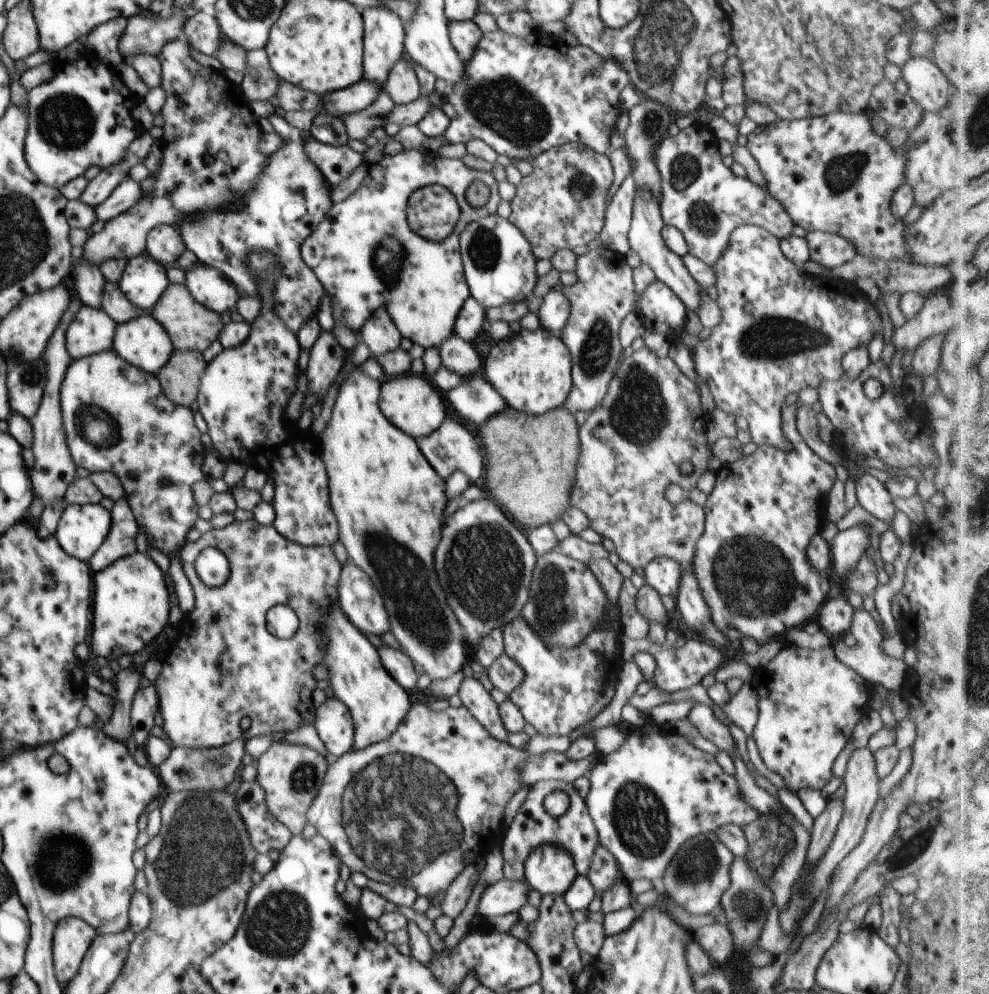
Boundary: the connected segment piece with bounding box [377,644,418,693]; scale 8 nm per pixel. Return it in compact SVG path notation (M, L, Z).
M386 644L378 648L377 651L388 674L391 674L392 678L410 693L416 687L418 680L413 660L404 651Z

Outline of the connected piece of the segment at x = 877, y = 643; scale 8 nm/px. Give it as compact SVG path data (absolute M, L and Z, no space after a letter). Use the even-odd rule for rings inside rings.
M865 609L855 610L849 632L851 632L856 639L855 646L847 647L843 642L836 643L835 646L832 646L840 662L843 662L852 670L855 670L872 687L878 684L888 691L900 690L908 667L902 658L888 656L881 649L884 638L878 624L874 621L870 613Z

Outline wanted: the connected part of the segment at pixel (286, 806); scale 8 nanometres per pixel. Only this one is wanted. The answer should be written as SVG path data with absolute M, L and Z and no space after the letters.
M284 740L272 743L258 759L256 780L265 790L269 813L284 824L292 836L303 834L303 828L308 822L308 809L318 794L329 763L330 760L307 745L293 745Z

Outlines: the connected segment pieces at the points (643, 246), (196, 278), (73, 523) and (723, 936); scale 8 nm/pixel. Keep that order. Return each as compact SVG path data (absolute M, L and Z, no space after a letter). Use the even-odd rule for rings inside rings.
M648 187L635 191L635 193L633 217L628 233L629 245L638 253L641 262L645 262L652 268L655 278L669 286L670 290L685 304L685 307L696 313L700 308L700 292L702 292L703 288L694 280L694 277L683 263L682 257L673 253L666 246L664 237L661 235L661 230L666 224L661 215L660 201L655 199Z
M198 264L185 271L185 285L201 305L222 313L236 309L239 294L237 288L214 267Z
M101 503L68 505L58 521L55 535L66 554L88 563L111 526L111 511Z
M715 922L701 926L693 932L692 936L718 967L732 958L734 952L733 938L725 924Z

